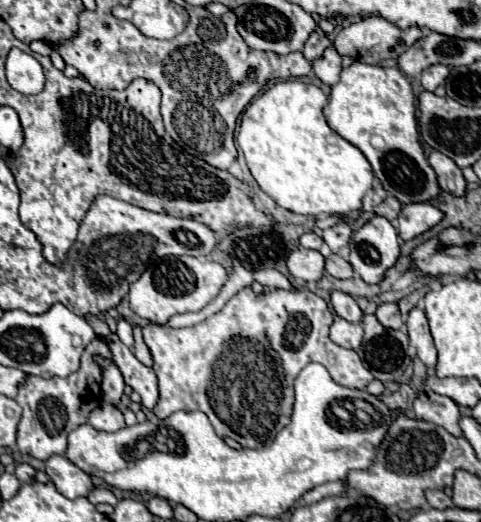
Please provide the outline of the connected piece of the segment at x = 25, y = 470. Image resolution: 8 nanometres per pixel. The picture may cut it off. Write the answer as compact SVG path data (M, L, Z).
M18 464L18 468L16 468L16 478L22 482L22 484L30 484L30 482L34 482L34 476L36 476L36 470L32 468L32 466L28 466L28 464Z

